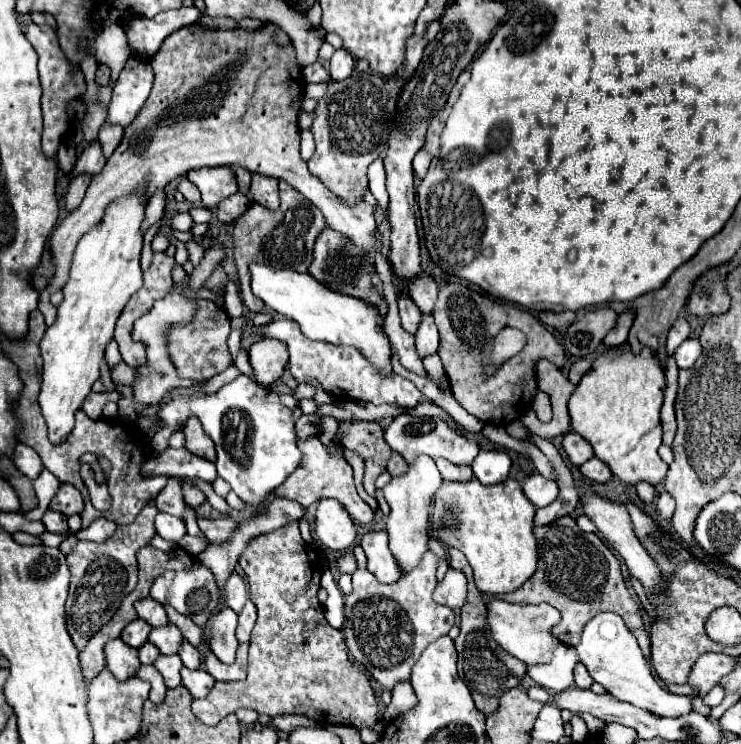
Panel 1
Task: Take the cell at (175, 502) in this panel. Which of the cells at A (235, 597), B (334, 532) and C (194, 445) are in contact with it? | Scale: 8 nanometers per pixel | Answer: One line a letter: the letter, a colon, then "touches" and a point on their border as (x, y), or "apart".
A: apart
B: apart
C: apart

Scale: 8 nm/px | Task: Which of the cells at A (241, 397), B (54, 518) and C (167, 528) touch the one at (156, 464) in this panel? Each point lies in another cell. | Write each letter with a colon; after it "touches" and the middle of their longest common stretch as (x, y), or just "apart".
A: touches (215, 469)
B: apart
C: apart

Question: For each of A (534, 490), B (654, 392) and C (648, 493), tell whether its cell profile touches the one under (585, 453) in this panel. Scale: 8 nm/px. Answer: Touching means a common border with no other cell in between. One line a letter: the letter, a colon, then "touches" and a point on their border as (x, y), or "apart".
A: apart
B: touches (585, 439)
C: apart

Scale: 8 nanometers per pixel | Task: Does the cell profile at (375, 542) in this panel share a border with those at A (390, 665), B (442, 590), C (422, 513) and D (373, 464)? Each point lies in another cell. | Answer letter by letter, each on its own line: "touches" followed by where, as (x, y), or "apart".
A: touches (382, 582)
B: apart
C: touches (391, 551)
D: apart

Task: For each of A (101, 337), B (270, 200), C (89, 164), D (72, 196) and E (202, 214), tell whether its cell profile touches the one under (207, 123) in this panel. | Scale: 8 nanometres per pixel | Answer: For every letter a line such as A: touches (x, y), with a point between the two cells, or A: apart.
A: touches (97, 223)
B: touches (266, 175)
C: touches (101, 169)
D: touches (83, 197)
E: apart

